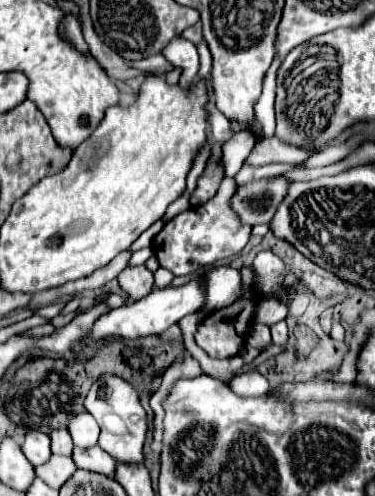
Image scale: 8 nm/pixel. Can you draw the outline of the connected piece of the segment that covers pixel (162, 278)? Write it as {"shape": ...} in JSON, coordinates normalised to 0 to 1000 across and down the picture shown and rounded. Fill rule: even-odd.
{"shape":[[[424,540],[424,544],[413,548],[413,581],[424,581],[424,585],[445,581],[461,560],[467,560],[461,548],[451,548],[451,544],[440,544],[440,540]]]}

